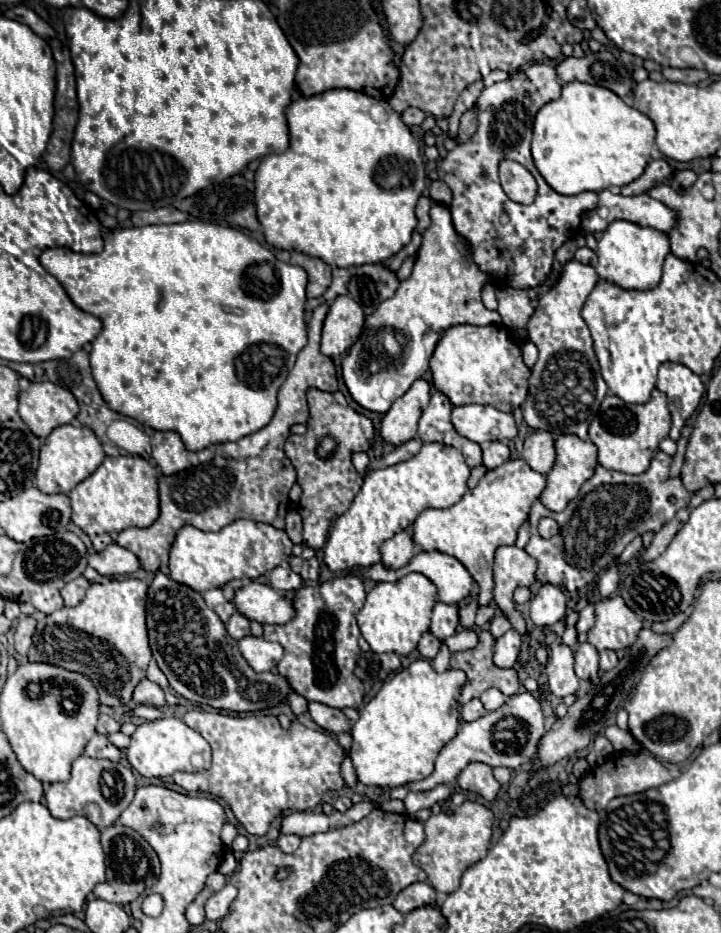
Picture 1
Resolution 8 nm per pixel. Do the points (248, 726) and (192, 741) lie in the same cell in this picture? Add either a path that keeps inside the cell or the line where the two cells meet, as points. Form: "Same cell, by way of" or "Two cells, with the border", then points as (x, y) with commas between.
Two cells, with the border (172, 777), (174, 772), (194, 773), (207, 770), (211, 766), (211, 746), (209, 741), (204, 740), (204, 737), (199, 732), (190, 728), (181, 716)

